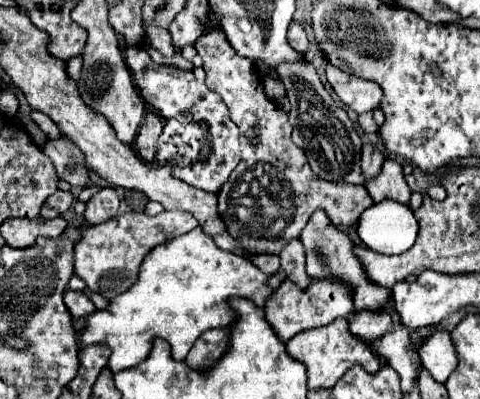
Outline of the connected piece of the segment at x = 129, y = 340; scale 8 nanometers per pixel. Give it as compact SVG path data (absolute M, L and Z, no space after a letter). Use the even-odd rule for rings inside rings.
M195 227L193 231L179 235L177 239L169 239L169 243L161 243L161 247L155 247L145 257L137 283L129 291L113 299L105 311L95 311L87 317L87 327L79 335L79 345L87 347L87 345L103 343L111 347L113 355L109 357L109 369L113 373L121 369L137 367L137 363L147 359L153 349L155 339L167 341L171 345L171 357L175 361L183 361L203 331L215 329L215 327L227 327L237 319L237 313L229 307L227 299L239 295L239 297L251 299L257 307L263 307L271 293L267 279L269 277L261 269L253 267L249 259L219 249L213 243L213 239L207 233L203 233L201 227Z

